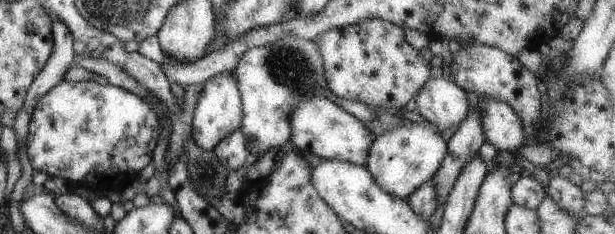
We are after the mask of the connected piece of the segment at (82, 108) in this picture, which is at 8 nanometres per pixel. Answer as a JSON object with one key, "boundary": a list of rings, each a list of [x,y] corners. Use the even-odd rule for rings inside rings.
{"boundary":[[[64,79],[60,80],[56,86],[50,88],[43,96],[38,98],[35,109],[31,115],[28,125],[28,134],[26,134],[26,152],[29,158],[31,167],[34,170],[44,172],[48,177],[58,176],[62,178],[70,187],[82,187],[90,192],[98,190],[103,191],[118,191],[120,192],[127,184],[137,179],[138,172],[144,168],[152,160],[152,150],[158,140],[160,133],[160,124],[156,113],[142,98],[138,98],[134,94],[123,90],[120,87],[112,84],[97,84],[92,81],[85,82],[66,82]]]}

